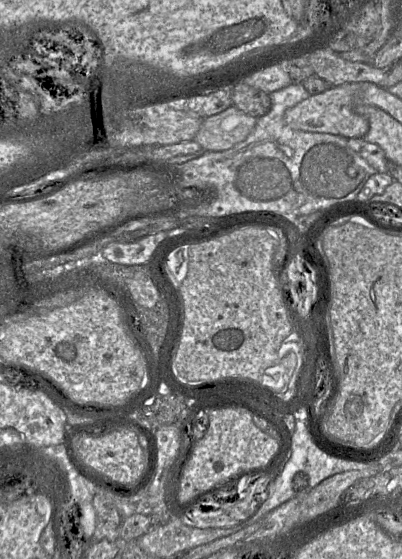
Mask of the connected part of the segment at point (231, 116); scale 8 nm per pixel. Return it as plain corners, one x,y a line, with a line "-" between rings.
235,106
205,118
194,137
205,151
224,151
242,142
251,133
257,118

